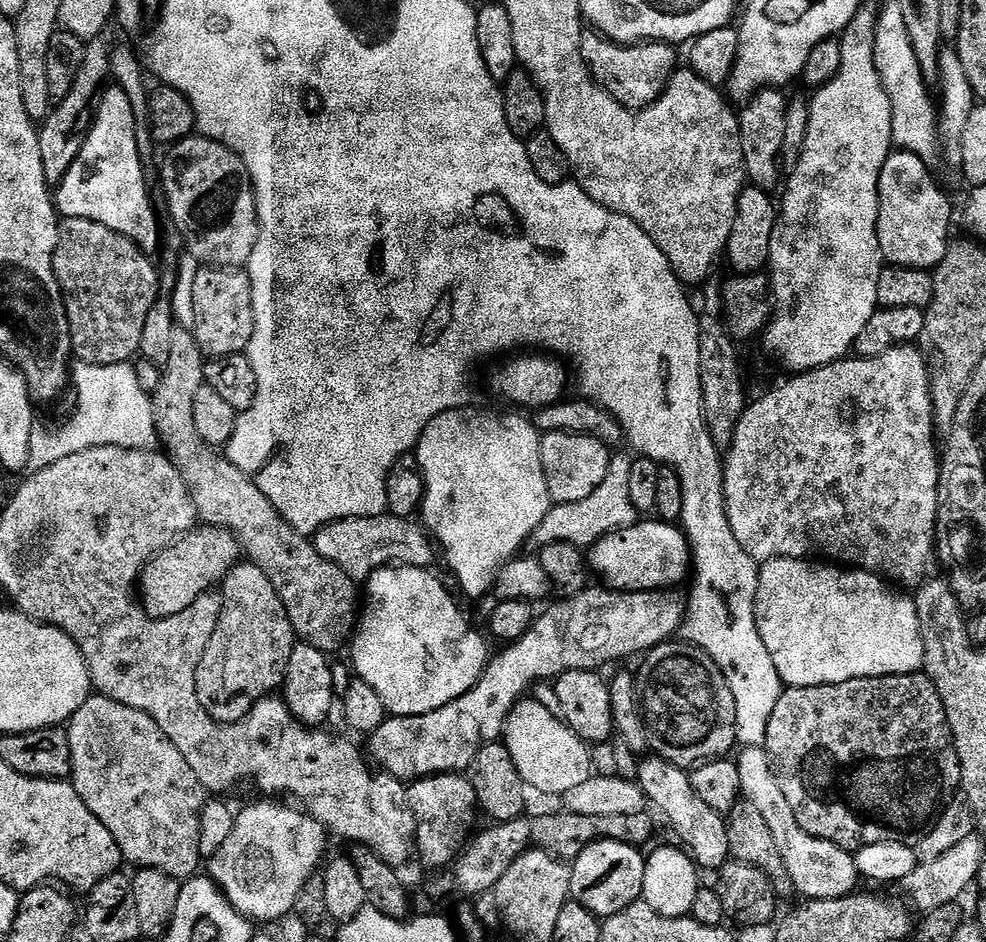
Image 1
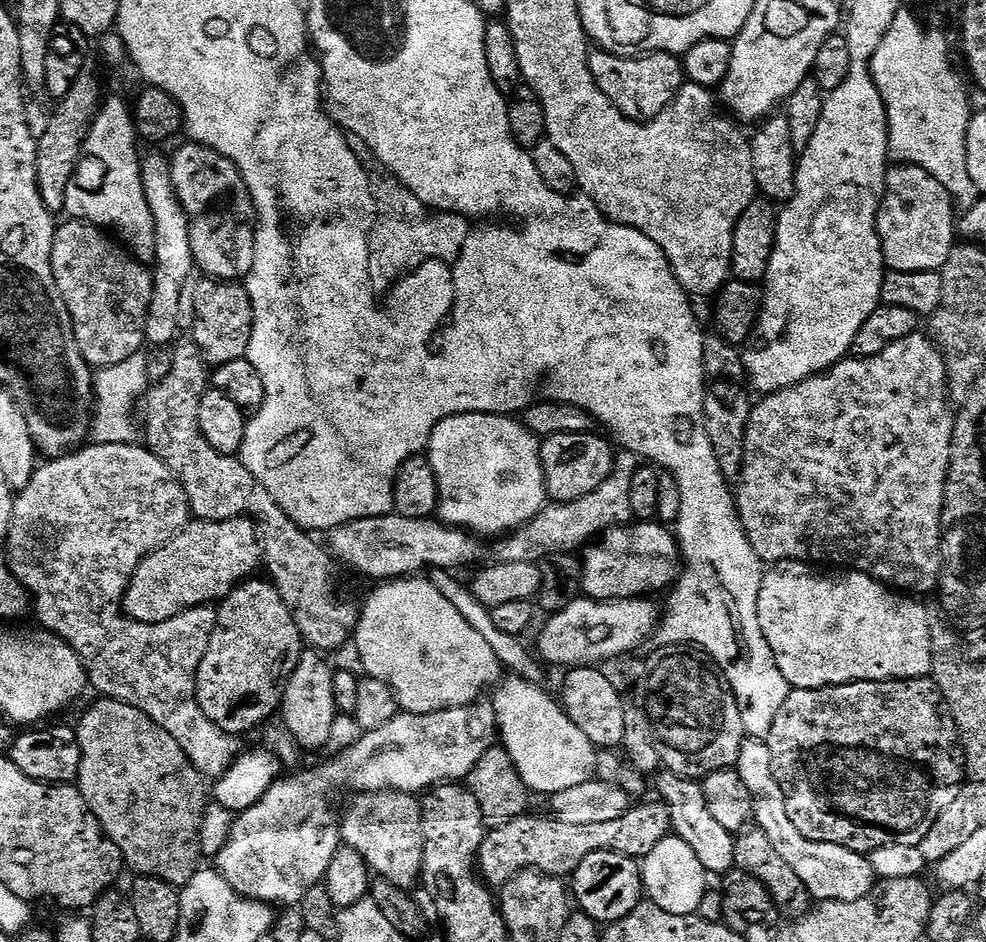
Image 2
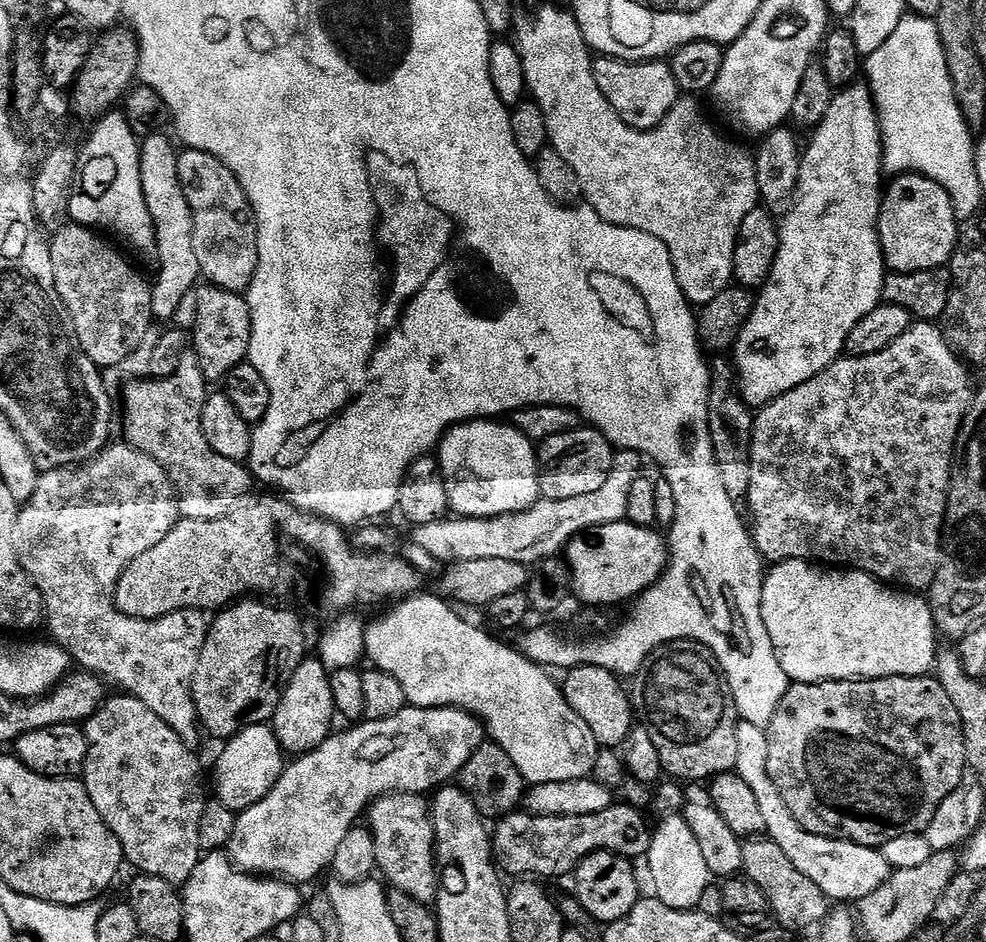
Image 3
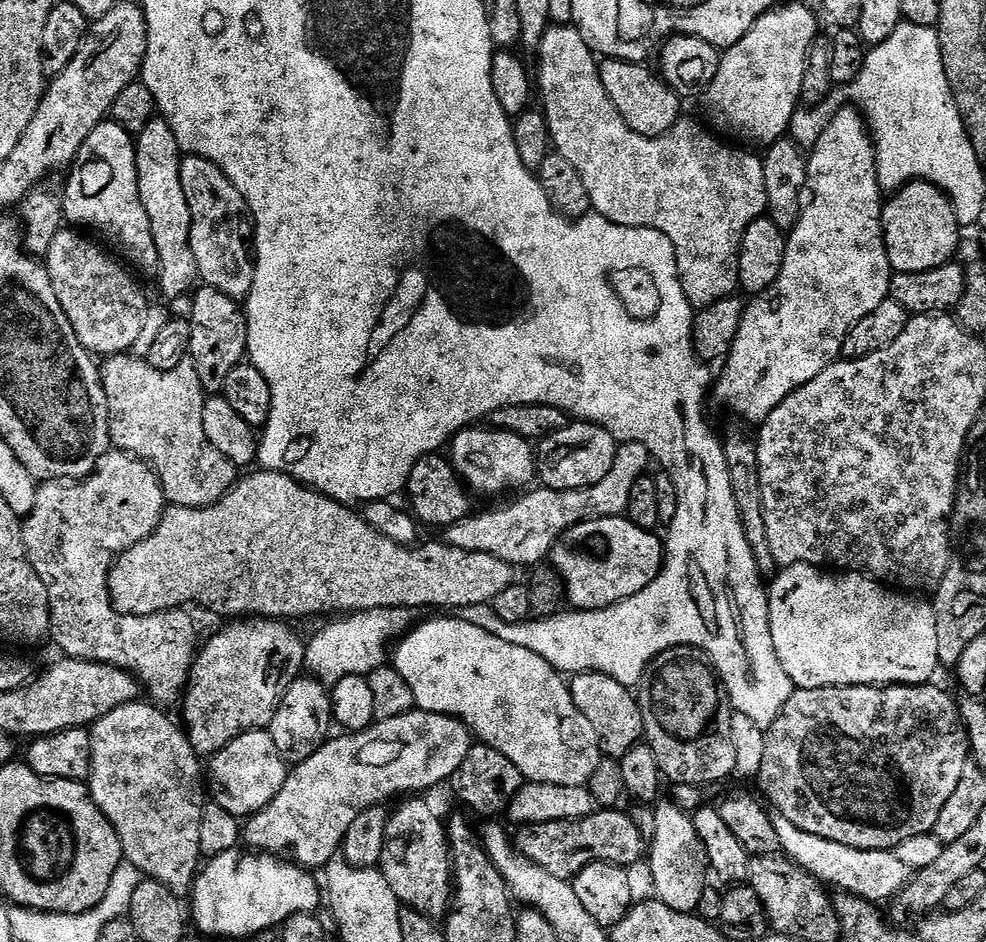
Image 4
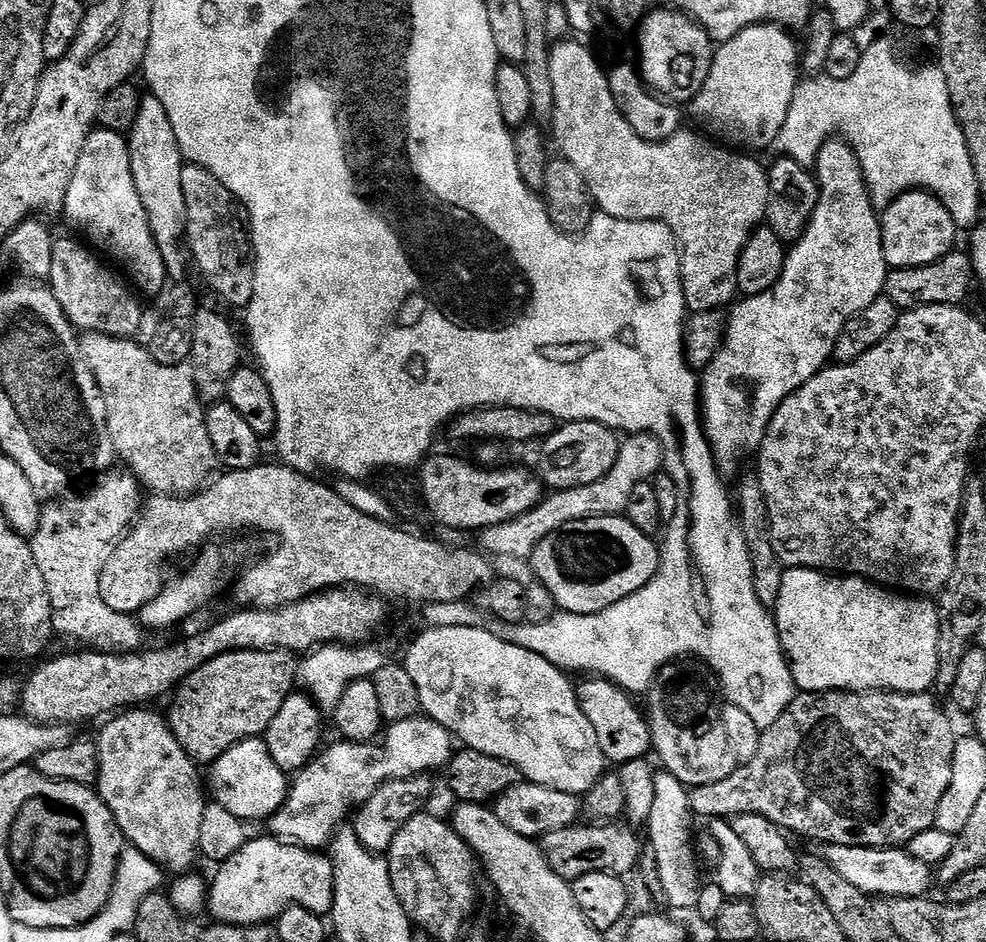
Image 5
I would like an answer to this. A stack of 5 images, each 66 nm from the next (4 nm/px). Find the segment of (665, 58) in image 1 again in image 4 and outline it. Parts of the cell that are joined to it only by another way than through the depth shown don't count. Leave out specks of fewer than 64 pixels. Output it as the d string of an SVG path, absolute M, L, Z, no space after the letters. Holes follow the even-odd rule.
M625 60L599 61L602 86L606 86L606 94L610 94L610 102L614 102L614 110L634 130L634 134L642 134L646 138L658 138L666 134L682 118L680 112L681 93L676 92L664 81L659 71L648 69L647 63L635 64Z

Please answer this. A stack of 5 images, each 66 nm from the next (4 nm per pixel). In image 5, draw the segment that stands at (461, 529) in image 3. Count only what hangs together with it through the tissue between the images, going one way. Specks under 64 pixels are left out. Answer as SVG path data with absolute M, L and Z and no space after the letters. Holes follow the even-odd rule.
M637 432L629 435L621 443L618 450L618 462L610 466L610 474L606 478L598 478L590 486L578 486L577 488L562 488L545 495L538 506L534 506L526 514L514 518L510 522L502 522L496 526L490 526L479 533L479 547L485 553L493 557L502 555L514 555L531 557L532 551L554 530L566 526L566 522L578 522L582 518L598 518L599 516L618 516L626 513L626 502L630 502L630 493L638 482L651 480L657 472L664 467L664 451L657 436L649 432Z

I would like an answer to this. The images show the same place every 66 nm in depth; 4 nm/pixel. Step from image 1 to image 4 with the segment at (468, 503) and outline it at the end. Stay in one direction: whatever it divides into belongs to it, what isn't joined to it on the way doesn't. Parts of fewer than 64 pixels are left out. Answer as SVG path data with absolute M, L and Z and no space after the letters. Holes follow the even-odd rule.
M484 426L464 428L450 441L450 463L456 469L457 476L473 493L485 492L492 496L495 492L508 492L511 488L523 489L528 486L523 484L537 479L536 453L529 441L518 438L518 434L503 432L491 426L480 427Z

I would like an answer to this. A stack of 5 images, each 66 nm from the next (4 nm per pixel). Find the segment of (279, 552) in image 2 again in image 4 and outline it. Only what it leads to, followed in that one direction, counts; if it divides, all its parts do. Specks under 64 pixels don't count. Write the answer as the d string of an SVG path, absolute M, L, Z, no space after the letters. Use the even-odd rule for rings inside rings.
M135 354L112 356L102 364L100 377L106 390L112 448L129 452L149 464L156 471L165 501L169 505L177 508L205 508L216 504L236 485L238 469L232 465L230 458L226 458L226 454L210 446L210 438L206 438L206 426L202 426L206 393L202 382L198 382L198 370L191 358L184 359L174 370L163 372Z

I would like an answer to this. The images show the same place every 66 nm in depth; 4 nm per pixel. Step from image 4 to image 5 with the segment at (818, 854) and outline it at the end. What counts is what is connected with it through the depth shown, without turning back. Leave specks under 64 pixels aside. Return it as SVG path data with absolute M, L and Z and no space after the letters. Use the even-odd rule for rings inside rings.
M829 844L823 849L822 856L840 872L846 880L867 892L873 898L899 898L901 896L924 896L927 888L934 884L933 869L919 858L912 856L911 851L898 848L855 848L854 846L838 846Z

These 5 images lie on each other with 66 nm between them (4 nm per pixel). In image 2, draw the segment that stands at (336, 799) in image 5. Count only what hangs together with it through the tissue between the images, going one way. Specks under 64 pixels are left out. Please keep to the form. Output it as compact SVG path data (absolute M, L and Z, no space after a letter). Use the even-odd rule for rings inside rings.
M477 702L475 704L467 704L461 708L443 708L434 714L414 714L413 712L401 711L394 718L390 718L390 722L386 722L386 726L382 726L379 730L370 730L363 733L359 738L361 740L354 741L349 748L342 749L337 756L332 756L329 760L322 761L317 768L308 768L305 772L298 773L297 776L288 776L286 778L284 776L277 779L256 805L250 806L249 809L237 815L234 822L234 830L230 830L230 842L226 842L226 846L222 846L222 850L214 858L215 867L226 878L226 882L230 882L236 892L251 900L261 900L263 904L271 904L273 906L279 906L279 904L299 905L300 899L306 894L306 890L310 890L313 886L323 881L325 874L330 870L330 861L334 859L334 854L342 847L340 839L341 817L339 815L332 816L332 799L339 792L359 794L362 792L384 792L391 790L394 792L423 794L428 789L435 788L438 784L467 781L470 770L474 770L474 766L478 766L478 758L482 758L482 754L486 754L486 750L490 750L497 743L496 708L490 702Z

